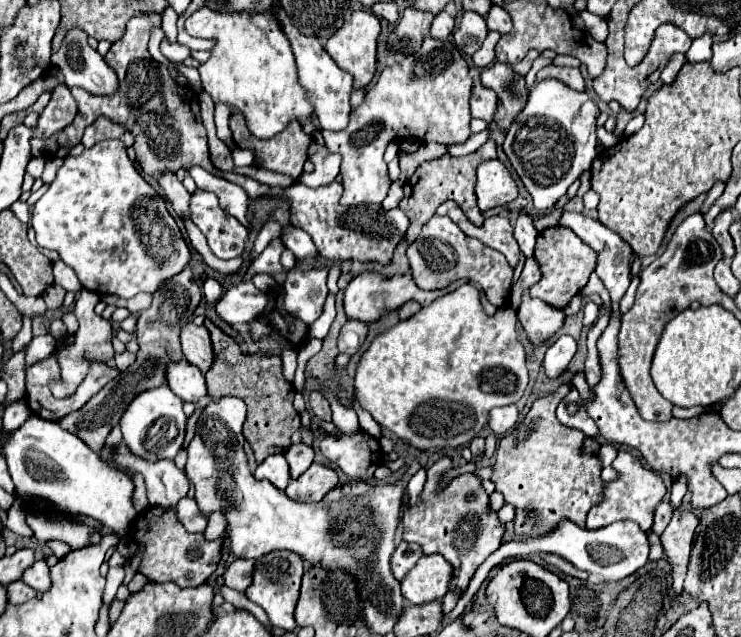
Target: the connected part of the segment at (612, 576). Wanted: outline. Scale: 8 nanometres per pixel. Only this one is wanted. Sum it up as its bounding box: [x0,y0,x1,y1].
[445,521,649,619]

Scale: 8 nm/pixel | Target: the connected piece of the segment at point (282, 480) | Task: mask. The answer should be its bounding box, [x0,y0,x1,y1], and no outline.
[255,453,291,489]

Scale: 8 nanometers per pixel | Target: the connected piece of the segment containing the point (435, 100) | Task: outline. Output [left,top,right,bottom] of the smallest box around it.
[323,37,473,205]

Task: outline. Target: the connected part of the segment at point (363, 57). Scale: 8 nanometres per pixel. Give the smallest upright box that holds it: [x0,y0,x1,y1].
[325,11,381,89]

